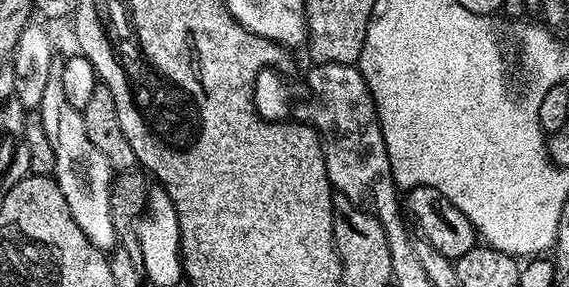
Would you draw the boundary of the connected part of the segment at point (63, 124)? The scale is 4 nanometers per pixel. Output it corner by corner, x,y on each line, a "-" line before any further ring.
58,59
58,67
52,71
52,75
47,74
43,100
38,108
41,120
44,121
45,133
52,144
53,153
56,154
54,178
60,185
60,191
64,193
73,220
94,245
108,251
118,241
112,223
110,203
110,181
114,177
114,171
100,149
89,140
81,112
69,104
64,92
63,75
64,63
62,59

